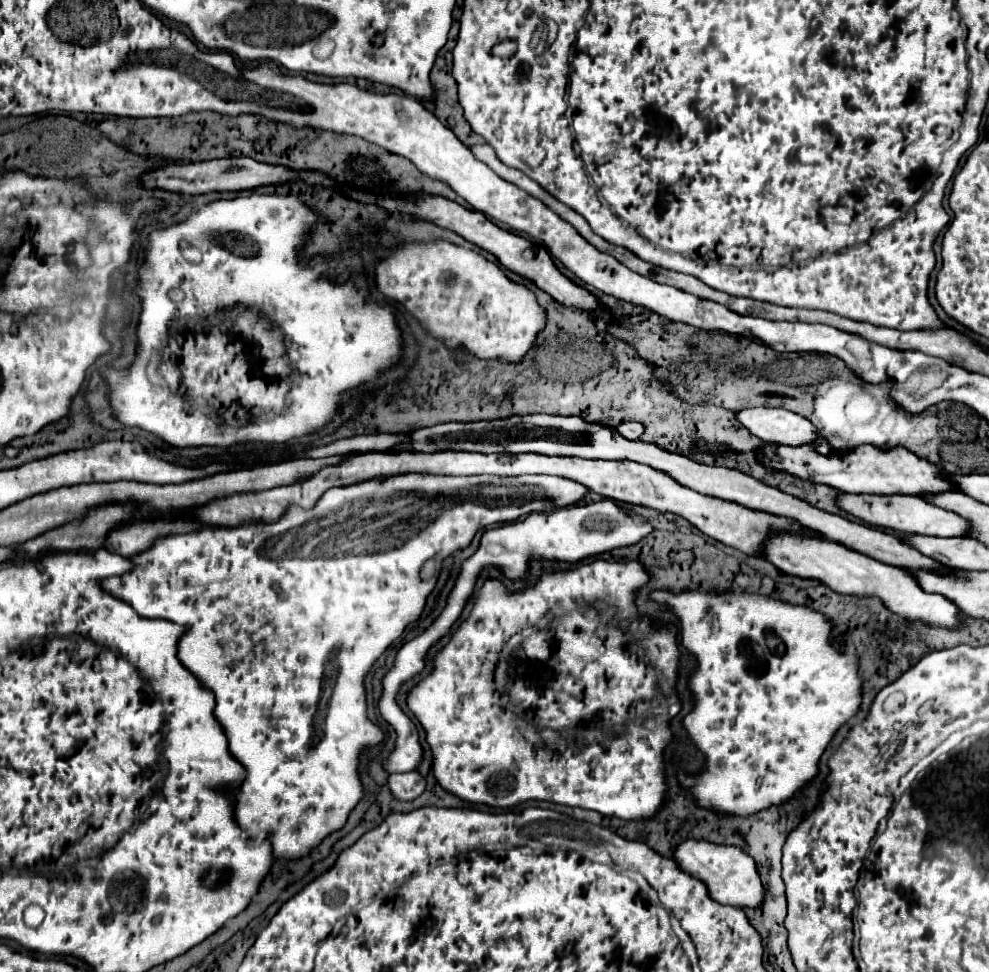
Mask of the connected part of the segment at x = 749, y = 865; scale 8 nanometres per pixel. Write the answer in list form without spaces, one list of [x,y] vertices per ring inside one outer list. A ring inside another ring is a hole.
[[[686,840],[676,848],[674,860],[678,862],[680,868],[684,868],[692,876],[700,878],[708,886],[710,896],[714,900],[718,900],[720,904],[748,906],[748,908],[758,908],[762,904],[764,888],[762,888],[756,864],[740,848],[736,848],[736,846],[718,846],[718,844],[710,844],[710,842],[704,842],[704,840],[702,842]]]

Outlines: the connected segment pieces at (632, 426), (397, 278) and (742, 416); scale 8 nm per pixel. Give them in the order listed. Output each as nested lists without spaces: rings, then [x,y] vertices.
[[[622,422],[620,426],[616,426],[616,430],[626,438],[640,438],[644,434],[644,426],[640,426],[638,422]]]
[[[450,242],[434,244],[408,244],[404,250],[396,250],[376,266],[378,292],[388,300],[398,300],[406,310],[416,316],[436,338],[456,348],[458,344],[472,350],[478,358],[504,358],[516,364],[532,348],[536,334],[544,328],[544,308],[538,306],[536,296],[522,284],[506,278],[506,274],[492,262],[484,260],[472,250],[464,250]]]
[[[744,408],[736,412],[736,420],[764,442],[786,446],[814,444],[822,454],[832,450],[828,440],[820,438],[806,418],[784,408]]]

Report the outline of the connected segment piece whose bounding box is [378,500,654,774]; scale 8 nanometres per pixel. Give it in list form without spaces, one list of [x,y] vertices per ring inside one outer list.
[[[600,500],[596,504],[586,504],[586,506],[570,506],[570,508],[562,508],[562,510],[554,510],[554,512],[542,512],[542,514],[530,514],[526,520],[522,522],[514,522],[514,524],[506,524],[506,526],[498,526],[498,528],[490,528],[484,530],[482,538],[480,538],[480,546],[478,550],[462,560],[462,568],[460,574],[456,578],[456,584],[452,588],[452,592],[446,598],[446,606],[442,610],[442,614],[416,638],[412,638],[410,642],[406,642],[394,660],[394,666],[386,672],[386,676],[382,678],[382,698],[378,702],[378,710],[380,716],[394,728],[396,732],[396,740],[394,740],[394,750],[388,756],[388,762],[384,762],[384,770],[388,774],[394,772],[410,772],[414,770],[420,760],[422,760],[422,746],[418,742],[418,730],[414,728],[414,724],[410,722],[410,718],[400,710],[400,706],[396,704],[396,692],[400,688],[402,682],[414,678],[416,674],[422,672],[424,668],[424,656],[428,652],[428,648],[440,640],[450,626],[460,618],[464,604],[468,600],[468,596],[474,590],[474,582],[480,574],[480,570],[488,564],[498,566],[500,572],[506,578],[526,578],[528,574],[528,558],[536,558],[536,560],[564,560],[564,562],[580,562],[586,556],[596,556],[602,552],[608,552],[612,548],[624,548],[624,546],[632,546],[636,542],[640,542],[644,536],[648,536],[654,530],[654,526],[642,518],[640,514],[632,512],[632,510],[624,510],[622,506],[614,504],[614,500]]]

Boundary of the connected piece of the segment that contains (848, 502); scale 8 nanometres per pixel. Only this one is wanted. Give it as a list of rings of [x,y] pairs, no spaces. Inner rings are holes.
[[[840,492],[840,510],[880,528],[890,528],[896,532],[912,532],[912,534],[926,534],[926,536],[966,536],[968,522],[960,518],[954,512],[936,508],[922,500],[920,496],[902,496],[902,494],[890,494],[890,496],[880,496],[880,494],[846,494]]]

